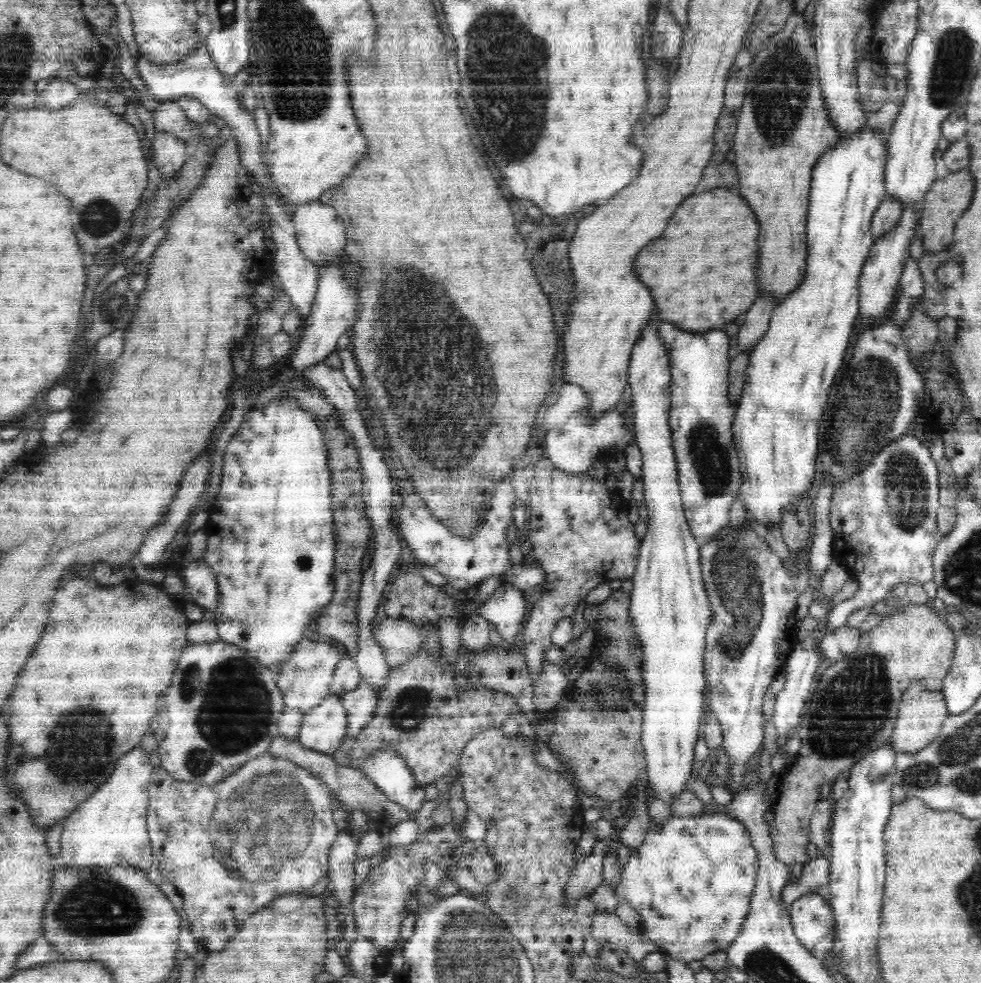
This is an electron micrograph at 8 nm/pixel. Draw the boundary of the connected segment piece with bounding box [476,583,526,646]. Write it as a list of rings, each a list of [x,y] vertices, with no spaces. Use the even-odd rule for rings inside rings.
[[[501,584],[476,612],[480,618],[495,624],[504,644],[510,646],[524,626],[523,590],[511,584]]]

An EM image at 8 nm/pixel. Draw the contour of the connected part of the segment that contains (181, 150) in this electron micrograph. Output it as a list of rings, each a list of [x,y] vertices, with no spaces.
[[[167,132],[154,133],[153,157],[165,180],[176,178],[186,162],[186,143]]]

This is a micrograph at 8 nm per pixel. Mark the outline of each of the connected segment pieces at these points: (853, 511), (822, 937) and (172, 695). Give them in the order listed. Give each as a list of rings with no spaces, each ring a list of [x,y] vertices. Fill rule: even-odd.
[[[910,431],[906,432],[899,439],[894,442],[888,443],[872,460],[869,462],[868,468],[861,470],[856,476],[852,475],[852,478],[844,480],[844,482],[838,483],[833,490],[831,496],[831,506],[829,510],[830,524],[834,533],[834,542],[832,549],[833,560],[839,562],[846,570],[847,573],[858,581],[859,589],[855,592],[851,598],[846,599],[838,603],[830,612],[828,616],[828,622],[826,622],[826,628],[822,630],[823,634],[831,633],[834,629],[840,628],[846,623],[846,620],[854,610],[860,609],[868,604],[874,605],[879,600],[888,598],[888,594],[895,584],[904,582],[908,585],[917,584],[925,586],[926,582],[933,580],[934,569],[933,569],[933,554],[936,550],[936,546],[939,545],[940,539],[943,537],[938,529],[937,525],[937,513],[941,505],[938,499],[938,468],[936,462],[930,455],[930,450],[924,445],[915,435],[910,435]]]
[[[810,892],[790,905],[790,921],[798,941],[825,962],[831,957],[836,922],[832,907],[818,893]]]
[[[218,639],[217,641],[209,643],[190,643],[184,648],[181,654],[180,666],[178,666],[176,672],[174,672],[172,686],[162,694],[162,698],[164,698],[162,704],[164,704],[164,706],[160,706],[162,710],[158,712],[158,728],[156,728],[155,737],[159,744],[157,752],[161,760],[160,766],[162,770],[166,770],[176,780],[213,785],[214,783],[226,780],[228,776],[232,776],[236,770],[242,768],[245,762],[259,757],[262,753],[268,753],[269,745],[272,744],[276,736],[279,735],[277,723],[285,708],[284,699],[282,699],[284,695],[282,695],[282,692],[280,692],[280,689],[276,686],[276,680],[274,680],[272,671],[268,670],[266,666],[260,666],[260,664],[256,662],[256,658],[252,657],[244,648]]]

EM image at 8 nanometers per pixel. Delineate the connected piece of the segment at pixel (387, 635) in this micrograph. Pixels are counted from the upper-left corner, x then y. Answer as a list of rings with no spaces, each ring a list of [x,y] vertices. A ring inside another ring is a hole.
[[[386,617],[376,624],[374,637],[390,668],[402,666],[422,650],[422,633],[418,631],[418,625],[404,619]]]

